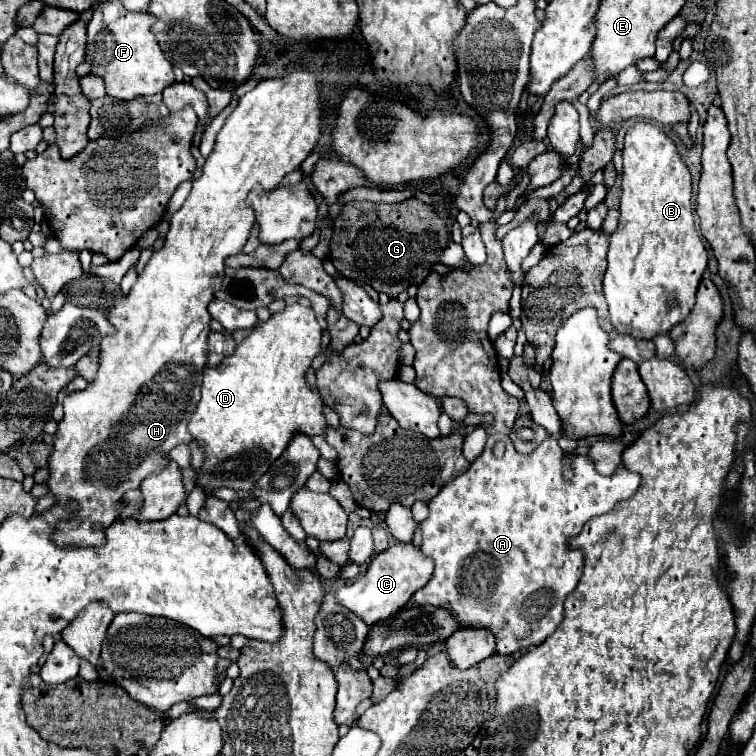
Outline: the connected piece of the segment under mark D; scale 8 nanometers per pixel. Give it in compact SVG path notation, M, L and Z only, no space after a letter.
M292 304L278 314L272 314L270 320L262 322L244 342L238 344L230 358L224 358L216 368L204 370L202 398L188 422L188 432L206 452L206 460L196 472L194 486L200 486L206 494L218 488L250 490L250 486L254 486L254 482L286 450L296 434L306 434L312 438L326 430L322 398L318 390L308 388L304 380L310 362L316 354L320 354L320 338L322 330L314 318L312 308Z

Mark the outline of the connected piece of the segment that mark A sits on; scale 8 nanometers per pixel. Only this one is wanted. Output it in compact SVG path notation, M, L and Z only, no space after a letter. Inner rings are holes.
M490 434L484 452L472 462L470 470L464 472L464 474L460 474L456 480L448 482L448 484L440 490L440 494L438 494L434 500L428 502L428 506L430 506L430 516L428 516L428 520L424 520L424 522L420 524L420 528L422 528L422 552L434 560L434 574L432 574L430 582L414 594L414 600L424 600L424 604L418 604L418 606L430 606L430 604L432 604L432 606L438 606L438 608L446 610L448 614L452 614L452 618L454 618L460 626L468 626L468 628L486 628L486 630L490 630L490 632L494 634L494 638L496 638L496 652L502 654L502 656L514 654L514 652L518 652L518 650L534 648L534 646L538 646L538 644L542 644L542 642L558 628L558 624L562 622L562 614L564 614L564 600L566 600L566 596L578 586L580 576L582 576L582 568L584 568L584 554L582 554L582 550L572 550L572 548L568 548L568 540L574 538L574 536L578 536L580 530L584 528L584 524L586 524L592 516L610 512L620 500L628 500L628 498L638 490L638 486L640 486L638 474L628 472L624 466L618 466L616 472L614 472L612 476L600 476L600 474L594 470L594 464L592 464L592 460L590 460L588 456L574 456L570 462L566 462L564 456L566 456L566 454L564 454L562 448L558 446L556 438L552 438L552 436L548 436L548 438L546 438L536 450L532 450L530 454L518 454L516 448L514 448L514 444L512 444L512 440L510 440L508 436L504 436L504 434ZM498 440L502 440L505 446L504 456L502 456L500 460L492 456L492 448L494 448L494 444L496 444ZM564 464L570 464L572 470L574 470L574 478L572 478L570 482L566 482L566 480L562 478L562 466L564 466Z

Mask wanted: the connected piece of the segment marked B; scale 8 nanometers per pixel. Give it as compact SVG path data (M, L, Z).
M636 122L628 132L626 132L626 142L624 142L624 150L622 150L622 158L624 158L624 174L622 174L622 194L620 194L620 218L618 218L618 228L610 234L610 248L608 248L608 270L604 274L604 296L610 308L610 320L612 326L620 332L626 334L626 328L634 328L638 330L642 336L634 336L640 340L654 340L658 334L668 334L670 328L678 322L682 322L682 318L688 316L688 312L694 306L694 296L698 290L698 284L702 280L702 274L706 270L708 264L708 256L706 256L706 248L704 248L704 240L696 228L696 218L694 218L694 208L692 208L692 182L690 182L690 170L688 166L682 162L676 144L654 124L650 122Z

